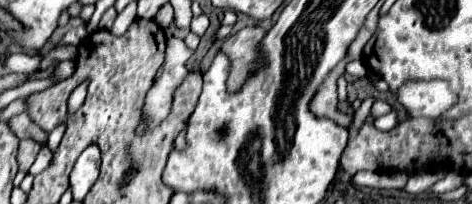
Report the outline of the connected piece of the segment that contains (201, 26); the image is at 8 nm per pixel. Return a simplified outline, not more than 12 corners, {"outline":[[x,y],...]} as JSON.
{"outline":[[197,16],[190,24],[191,32],[203,36],[209,27],[208,16]]}

